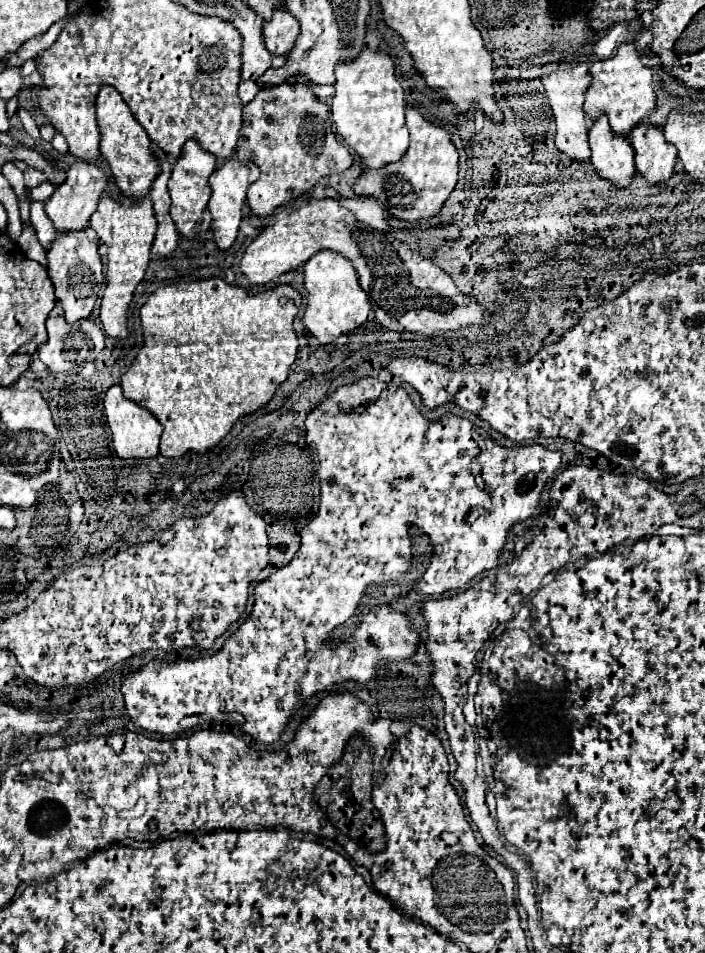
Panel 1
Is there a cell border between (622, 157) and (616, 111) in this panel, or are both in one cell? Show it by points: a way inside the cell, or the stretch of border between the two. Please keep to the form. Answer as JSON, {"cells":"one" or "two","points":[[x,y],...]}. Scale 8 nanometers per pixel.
{"cells":"two","points":[[590,123],[595,123],[596,120],[600,119],[600,116],[607,116],[610,128],[612,128],[612,132],[615,135],[629,137]]}

